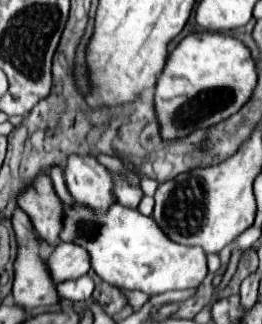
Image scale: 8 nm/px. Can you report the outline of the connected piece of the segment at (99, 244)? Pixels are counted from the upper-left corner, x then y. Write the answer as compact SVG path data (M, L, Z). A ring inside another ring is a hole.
M118 202L112 204L106 214L98 214L80 204L66 208L60 240L84 246L90 252L92 270L104 282L124 290L140 290L148 296L164 294L168 290L198 288L208 274L202 248L182 246L168 240L152 216L144 216Z

